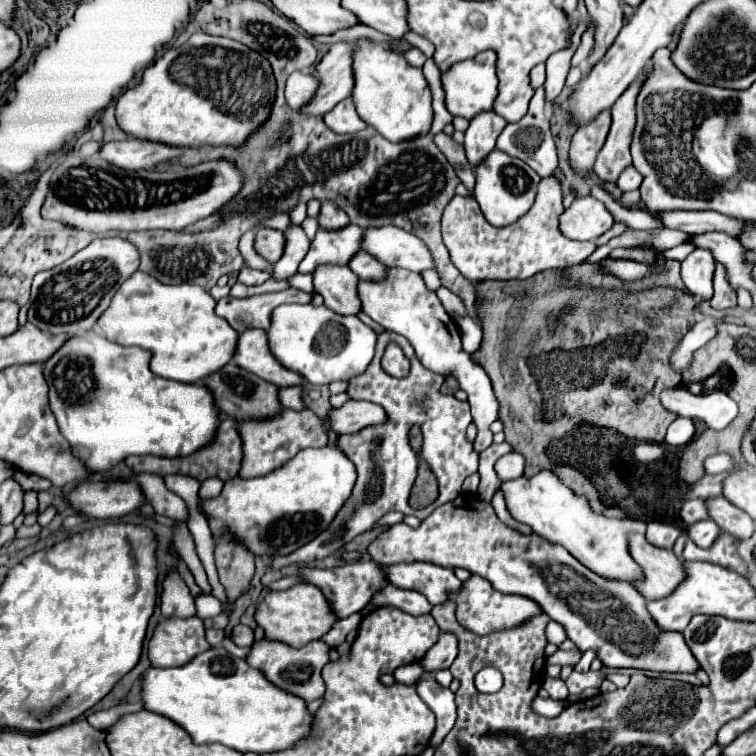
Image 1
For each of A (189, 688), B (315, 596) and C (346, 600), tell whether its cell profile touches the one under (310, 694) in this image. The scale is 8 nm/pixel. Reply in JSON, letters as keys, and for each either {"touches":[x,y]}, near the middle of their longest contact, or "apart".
{"A":{"touches":[274,684]},"B":{"touches":[286,643]},"C":"apart"}

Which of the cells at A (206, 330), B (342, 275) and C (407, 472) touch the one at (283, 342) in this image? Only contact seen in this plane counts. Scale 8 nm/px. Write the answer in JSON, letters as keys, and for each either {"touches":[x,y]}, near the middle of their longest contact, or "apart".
{"A":"apart","B":{"touches":[337,312]},"C":{"touches":[369,362]}}

